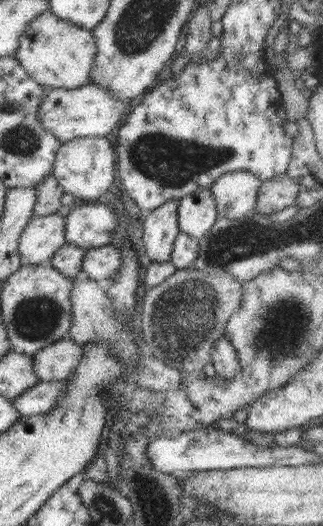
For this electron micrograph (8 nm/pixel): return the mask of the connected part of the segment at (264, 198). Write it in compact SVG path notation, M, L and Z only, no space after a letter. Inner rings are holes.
M288 172L263 181L257 193L256 210L260 217L270 216L287 206L295 205L302 186Z

